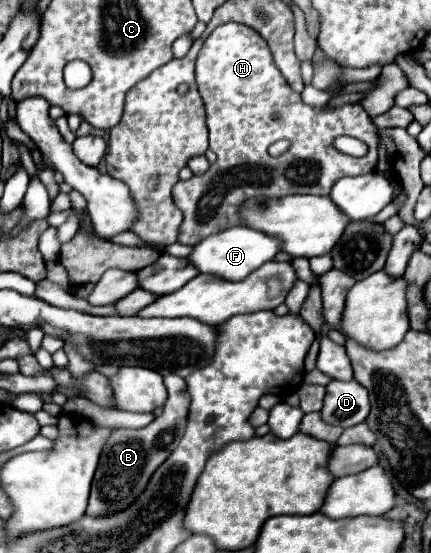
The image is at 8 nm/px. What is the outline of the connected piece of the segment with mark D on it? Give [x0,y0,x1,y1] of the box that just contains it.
[322,380,370,428]

